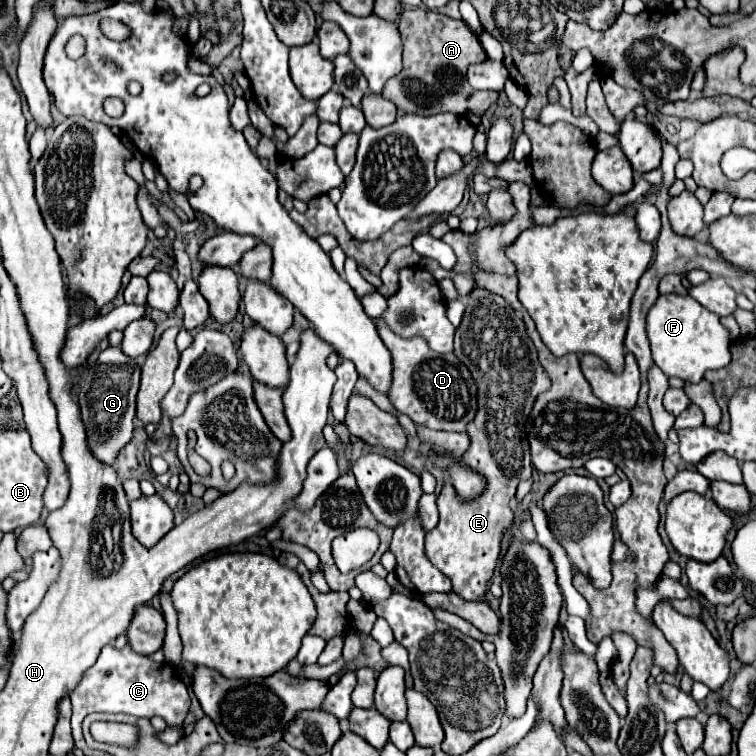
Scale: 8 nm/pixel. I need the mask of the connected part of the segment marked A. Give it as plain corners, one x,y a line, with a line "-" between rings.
408,9
402,11
398,29
404,41
404,69
388,79
382,91
382,97
390,99
398,109
418,115
464,115
464,111
484,115
498,101
496,91
474,91
464,79
468,65
484,61
486,53
478,35
462,19
450,19
430,9

